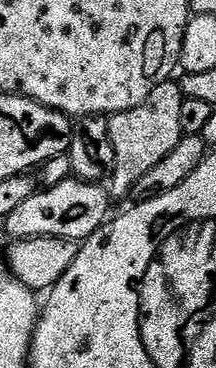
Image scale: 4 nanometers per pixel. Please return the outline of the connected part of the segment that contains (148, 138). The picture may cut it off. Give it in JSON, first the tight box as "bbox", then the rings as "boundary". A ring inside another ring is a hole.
{"bbox":[108,80,184,199],"boundary":[[[169,80],[158,84],[158,88],[154,88],[154,92],[146,96],[146,100],[142,100],[142,104],[108,118],[110,142],[114,144],[114,172],[110,179],[110,194],[113,199],[127,199],[138,180],[142,180],[142,176],[146,176],[150,168],[156,167],[165,156],[174,152],[174,148],[184,137],[181,123],[184,99],[179,81]]]}

